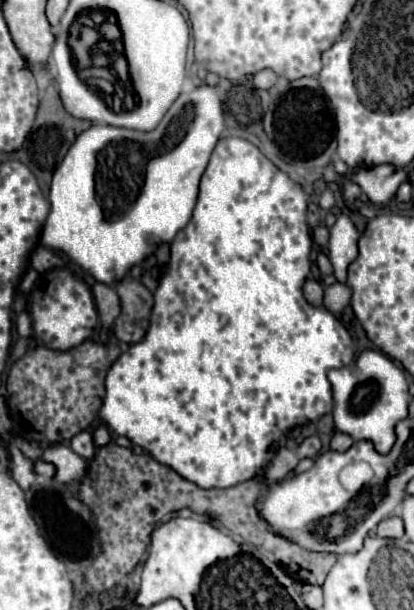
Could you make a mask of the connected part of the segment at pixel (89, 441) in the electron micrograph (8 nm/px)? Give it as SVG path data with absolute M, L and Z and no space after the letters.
M91 431L77 433L77 437L73 437L73 439L71 439L71 449L73 449L79 457L89 459L89 457L93 455L93 449L95 449L95 443L93 443L93 433L91 433Z

